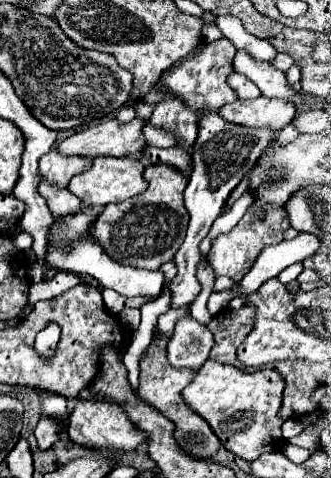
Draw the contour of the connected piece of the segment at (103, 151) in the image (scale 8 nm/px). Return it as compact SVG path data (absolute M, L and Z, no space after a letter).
M139 117L129 123L117 119L102 121L57 143L57 149L63 155L83 155L91 159L99 155L137 157L147 147L147 139L141 131L145 125L147 121Z

